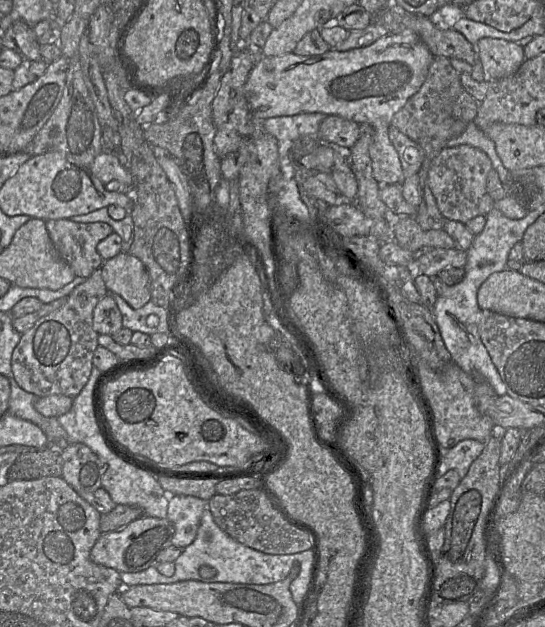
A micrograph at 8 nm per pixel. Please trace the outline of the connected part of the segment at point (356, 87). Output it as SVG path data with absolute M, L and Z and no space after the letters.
M414 32L388 34L369 46L347 51L330 49L321 55L287 53L262 57L250 71L244 96L254 119L323 113L371 125L374 137L369 154L374 178L380 186L403 184L401 162L388 129L393 116L424 83L433 59L434 55Z

